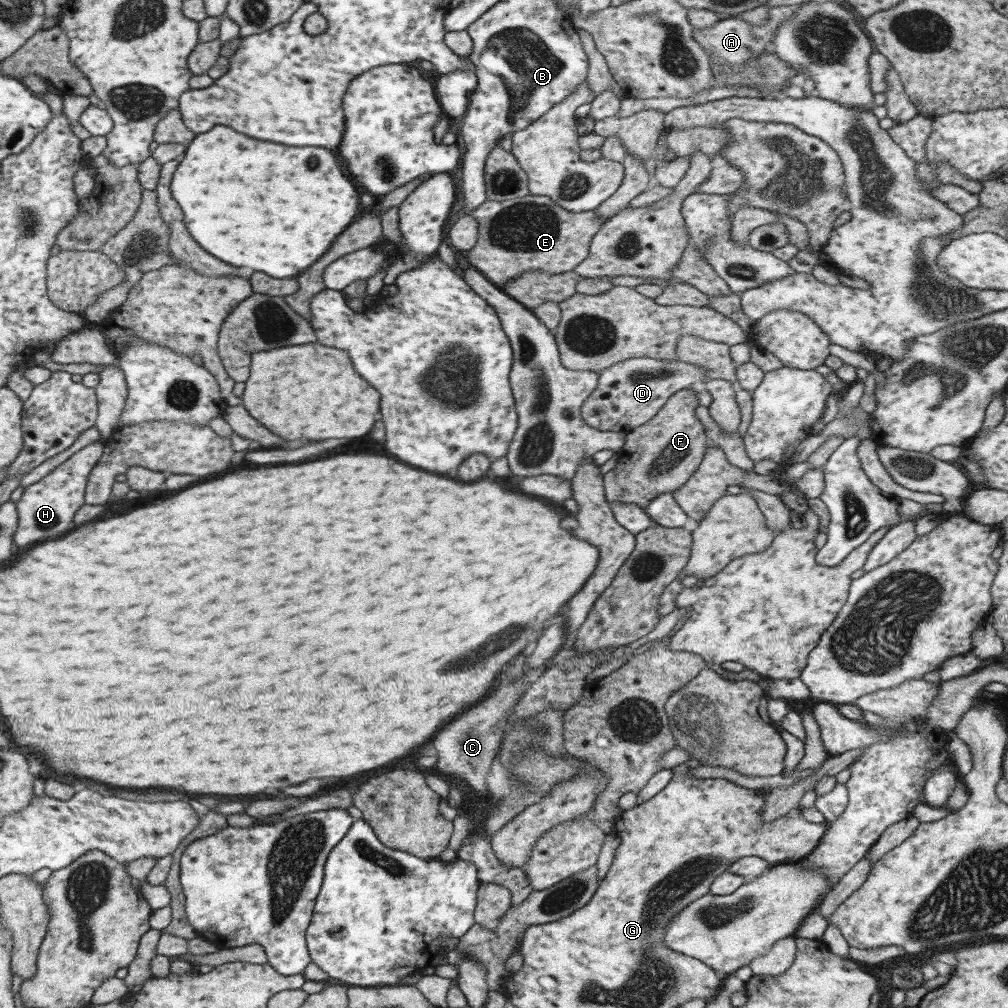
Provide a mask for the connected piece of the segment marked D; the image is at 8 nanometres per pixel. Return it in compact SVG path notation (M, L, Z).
M645 356L629 358L598 372L597 385L582 402L580 415L585 424L595 430L619 429L628 433L630 429L645 424L674 392L704 383L707 383L705 369L699 365L677 358L671 361Z

